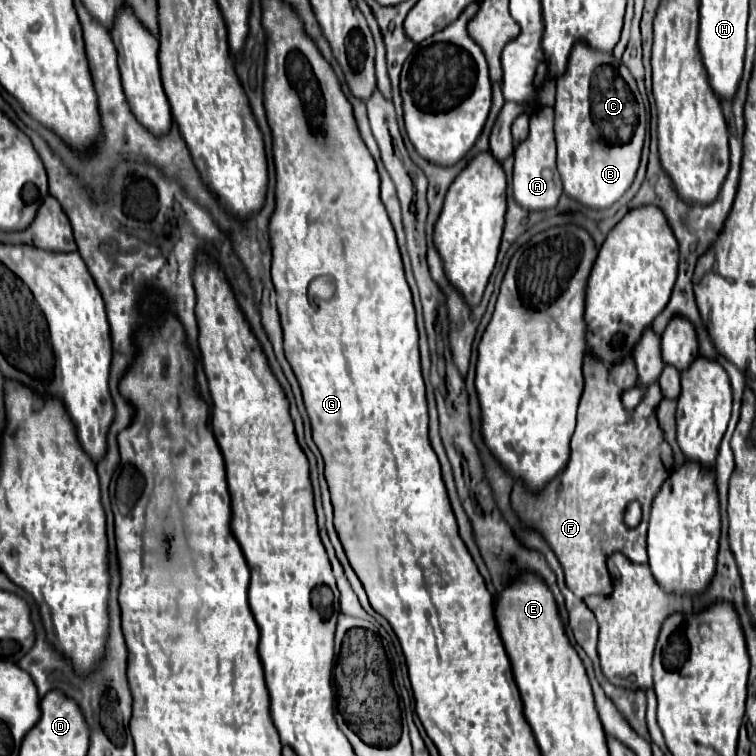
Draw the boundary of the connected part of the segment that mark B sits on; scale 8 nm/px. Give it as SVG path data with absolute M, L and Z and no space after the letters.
M584 43L574 45L570 53L570 63L566 73L558 79L556 85L556 101L554 105L554 133L558 145L558 173L564 185L564 195L578 201L588 209L608 209L612 207L632 185L640 153L644 145L644 125L640 125L640 135L626 145L608 145L590 117L590 83L594 71L600 65L610 65L612 55L592 53Z

